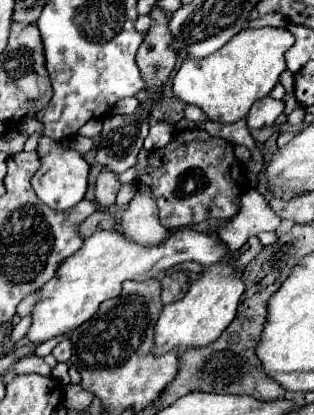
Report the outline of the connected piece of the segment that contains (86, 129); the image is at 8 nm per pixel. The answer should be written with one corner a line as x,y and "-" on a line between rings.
92,119
84,124
78,131
78,135
85,137
95,137
101,132
103,122
99,119

